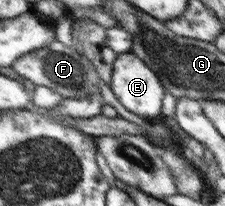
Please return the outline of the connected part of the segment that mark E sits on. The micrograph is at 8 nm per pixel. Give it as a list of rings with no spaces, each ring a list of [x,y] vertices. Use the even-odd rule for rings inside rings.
[[[131,51],[118,54],[109,86],[127,111],[148,121],[161,115],[161,99],[165,95],[161,82],[148,63]]]

